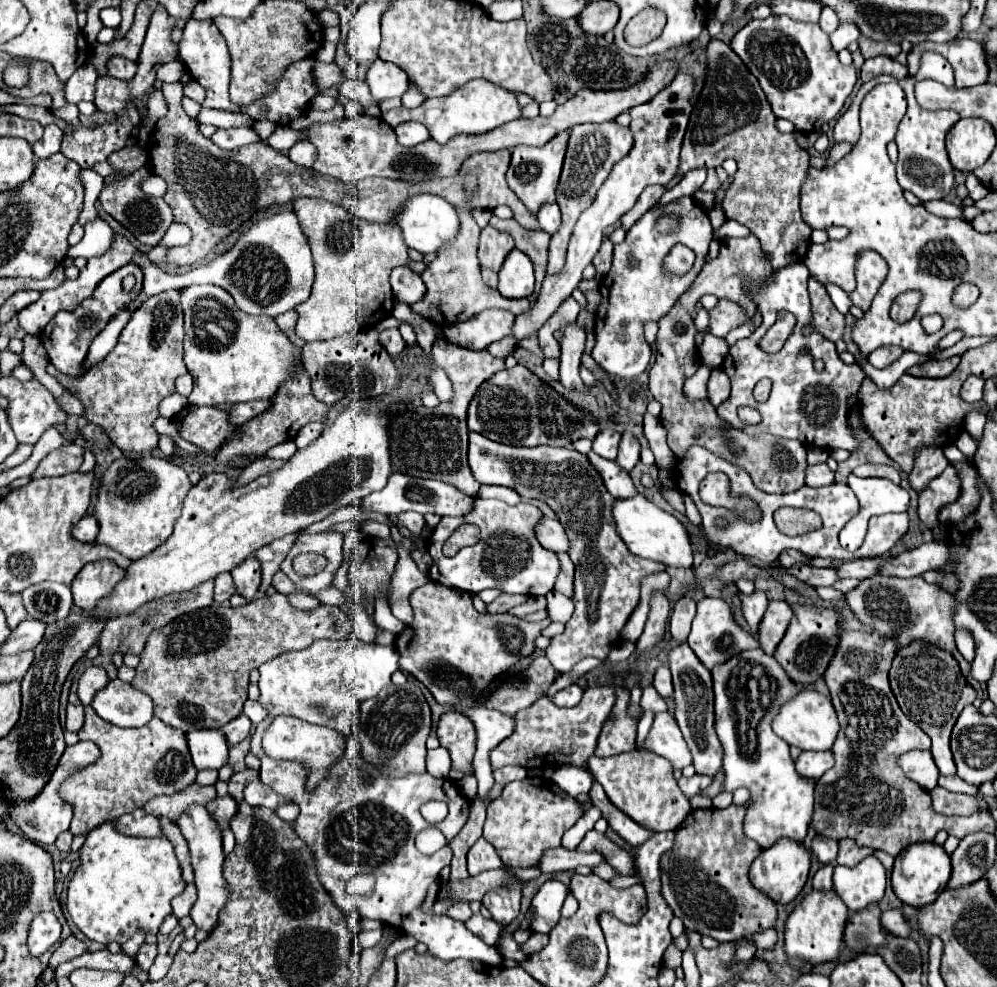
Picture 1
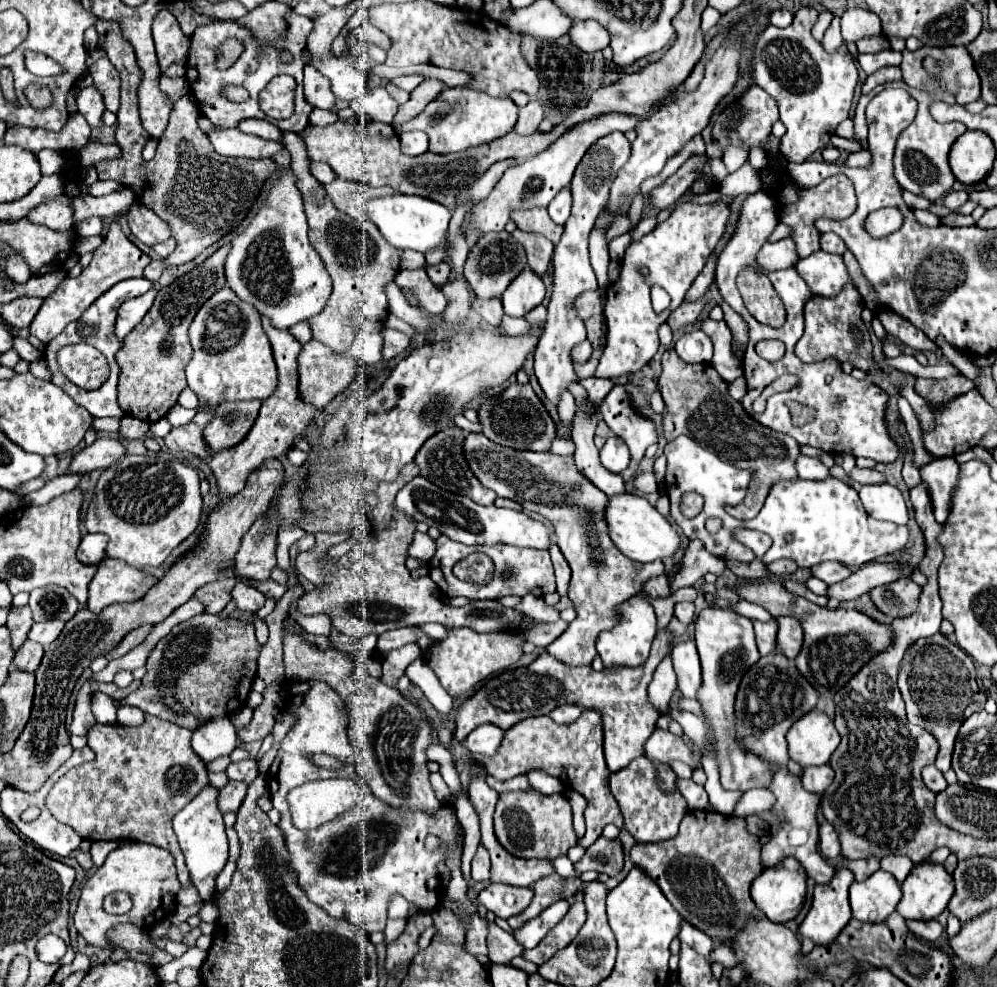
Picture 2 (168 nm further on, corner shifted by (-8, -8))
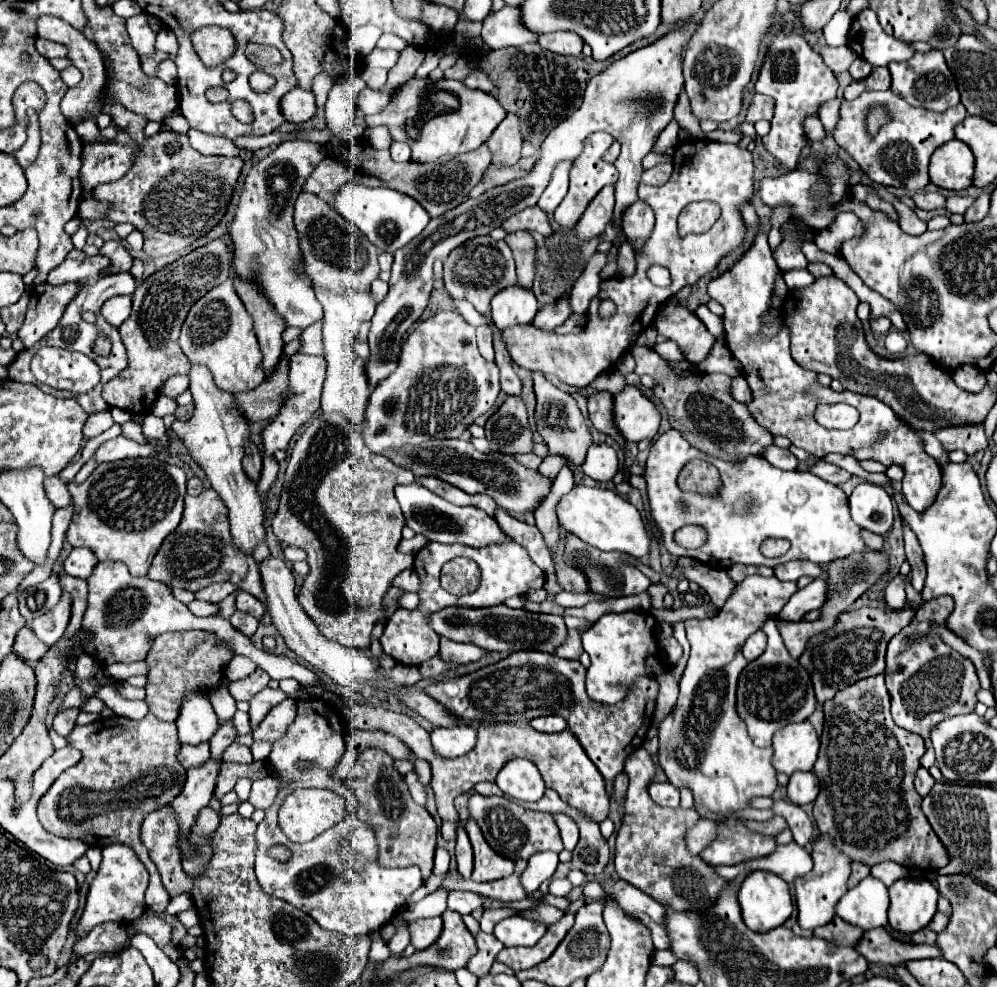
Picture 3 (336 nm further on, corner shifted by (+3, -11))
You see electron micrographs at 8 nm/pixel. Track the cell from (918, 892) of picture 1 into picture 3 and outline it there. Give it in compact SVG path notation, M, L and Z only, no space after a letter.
M902 878L890 888L888 924L902 934L914 934L928 926L936 914L938 890L926 878Z

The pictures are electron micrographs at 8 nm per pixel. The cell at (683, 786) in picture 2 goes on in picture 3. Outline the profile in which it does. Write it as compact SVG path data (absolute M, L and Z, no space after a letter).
M652 782L648 786L648 794L658 806L664 806L664 808L678 808L680 804L680 790L670 782L664 782L664 784Z

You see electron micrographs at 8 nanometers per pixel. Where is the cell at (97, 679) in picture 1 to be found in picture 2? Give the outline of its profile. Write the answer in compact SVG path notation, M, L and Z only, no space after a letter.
M95 691L93 697L91 697L91 709L93 709L93 715L97 719L97 723L115 723L117 721L117 705L115 705L115 699L101 693L101 691Z

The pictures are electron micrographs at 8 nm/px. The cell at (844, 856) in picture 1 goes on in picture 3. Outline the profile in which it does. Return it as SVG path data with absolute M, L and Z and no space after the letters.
M852 862L852 874L850 874L850 880L848 880L848 888L854 888L860 880L864 880L866 876L870 874L870 868L860 864L860 862Z

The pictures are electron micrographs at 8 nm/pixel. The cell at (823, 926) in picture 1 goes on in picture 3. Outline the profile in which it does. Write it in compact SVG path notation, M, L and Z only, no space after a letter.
M826 834L816 836L816 840L812 842L812 860L814 860L814 868L808 874L804 874L804 878L796 878L794 882L798 924L802 928L818 928L822 924L828 924L836 914L834 906L848 892L846 882L850 876L852 860L846 854L840 854L840 850L836 850L832 838L828 838Z

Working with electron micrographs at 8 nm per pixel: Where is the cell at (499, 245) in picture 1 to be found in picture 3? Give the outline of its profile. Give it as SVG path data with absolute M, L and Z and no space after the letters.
M476 236L460 244L444 262L444 288L452 300L468 300L480 314L490 312L490 300L500 290L516 284L512 250L504 240Z

